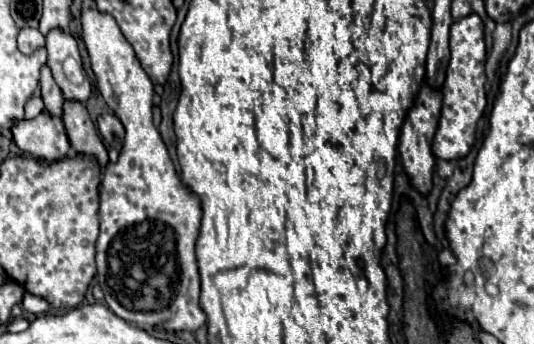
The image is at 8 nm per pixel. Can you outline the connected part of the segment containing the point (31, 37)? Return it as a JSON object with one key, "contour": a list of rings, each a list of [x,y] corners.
{"contour":[[[22,27],[18,33],[18,49],[22,53],[34,53],[38,47],[44,47],[44,35],[34,27]]]}

